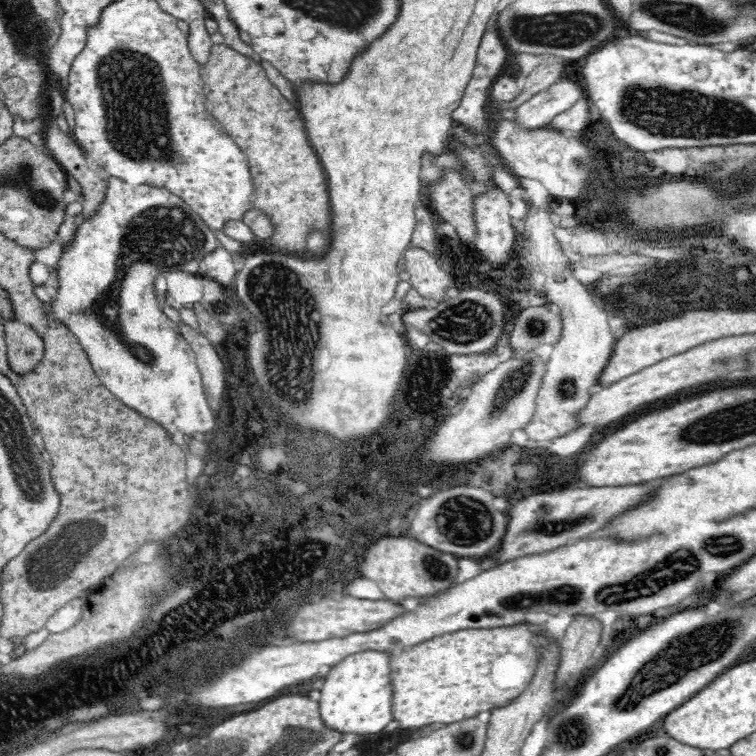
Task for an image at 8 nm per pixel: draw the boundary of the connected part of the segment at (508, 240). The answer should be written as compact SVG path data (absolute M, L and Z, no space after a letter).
M490 185L489 189L480 191L471 198L471 220L475 228L473 246L484 256L488 256L490 262L506 262L512 258L515 250L517 232L514 230L512 217L509 215L510 207L511 203L496 185Z

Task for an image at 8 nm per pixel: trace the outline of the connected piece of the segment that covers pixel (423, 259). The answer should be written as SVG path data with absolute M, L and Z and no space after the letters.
M412 246L404 252L404 266L409 274L409 282L428 303L444 299L452 280L438 264L438 258L422 247Z

